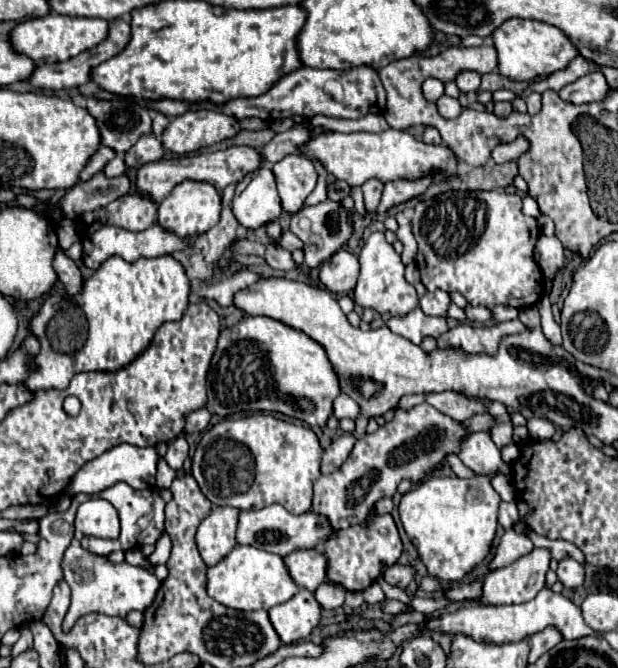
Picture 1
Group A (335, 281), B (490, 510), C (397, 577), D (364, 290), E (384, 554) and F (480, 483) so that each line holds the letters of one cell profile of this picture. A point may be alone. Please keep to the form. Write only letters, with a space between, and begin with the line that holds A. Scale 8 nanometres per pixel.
A
B F
C
D
E

